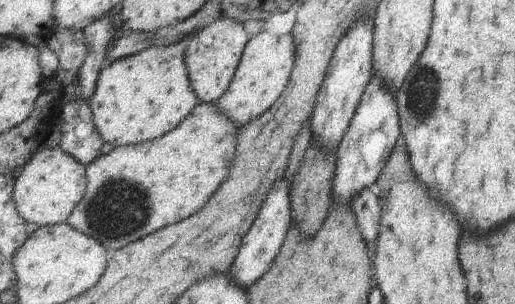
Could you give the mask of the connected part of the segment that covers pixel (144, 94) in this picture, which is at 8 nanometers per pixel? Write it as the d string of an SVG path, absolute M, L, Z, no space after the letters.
M188 40L170 46L152 47L135 55L117 61L107 62L100 71L96 92L90 100L90 108L96 124L105 142L115 147L142 144L170 134L178 128L201 102L188 74L186 49Z

